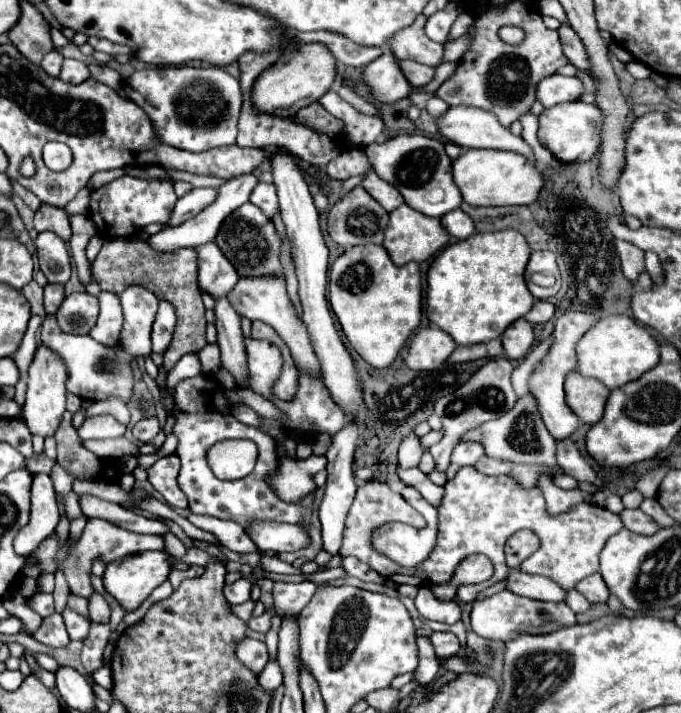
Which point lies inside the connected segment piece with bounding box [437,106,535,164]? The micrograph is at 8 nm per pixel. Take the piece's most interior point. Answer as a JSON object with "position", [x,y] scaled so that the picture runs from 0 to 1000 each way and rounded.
{"position":[692,178]}

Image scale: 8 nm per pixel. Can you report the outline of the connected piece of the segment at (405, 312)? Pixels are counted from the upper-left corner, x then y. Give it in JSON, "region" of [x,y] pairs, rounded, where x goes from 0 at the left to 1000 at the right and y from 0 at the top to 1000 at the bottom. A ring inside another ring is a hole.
{"region":[[[536,342],[507,351],[483,379],[483,426],[518,491],[548,516],[568,516],[618,454],[618,381],[609,367],[580,373],[562,345]]]}

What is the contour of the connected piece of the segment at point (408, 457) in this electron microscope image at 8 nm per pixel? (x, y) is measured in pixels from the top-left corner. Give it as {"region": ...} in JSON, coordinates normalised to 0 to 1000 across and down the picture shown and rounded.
{"region":[[[601,609],[601,614],[592,617],[589,628],[586,628],[586,640],[583,640],[583,651],[586,656],[609,656],[615,654],[615,645],[621,640],[621,628],[615,626],[615,614],[606,609]]]}

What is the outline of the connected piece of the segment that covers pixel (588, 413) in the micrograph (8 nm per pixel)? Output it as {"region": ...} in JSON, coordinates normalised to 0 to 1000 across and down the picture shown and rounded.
{"region":[[[836,522],[830,530],[830,564],[859,595],[880,592],[891,555],[894,547],[883,536],[856,530],[850,522]]]}

